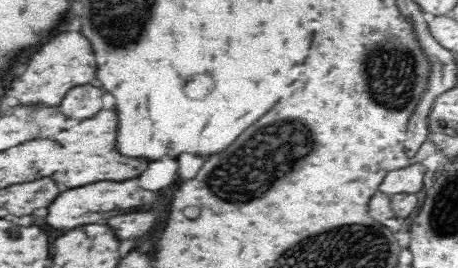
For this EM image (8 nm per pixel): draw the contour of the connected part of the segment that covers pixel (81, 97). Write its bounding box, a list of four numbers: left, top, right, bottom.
[59,84,107,119]

